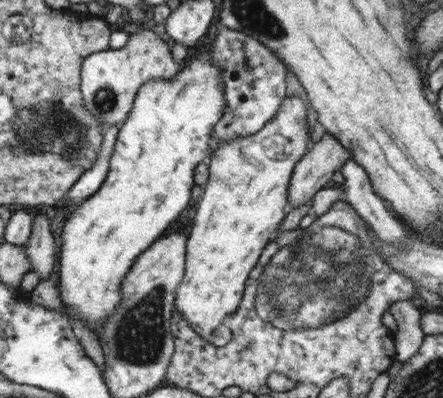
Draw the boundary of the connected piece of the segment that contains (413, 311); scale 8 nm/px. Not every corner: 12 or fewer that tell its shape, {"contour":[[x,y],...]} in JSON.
{"contour":[[410,300],[388,308],[397,331],[396,357],[404,363],[424,337],[419,310]]}

